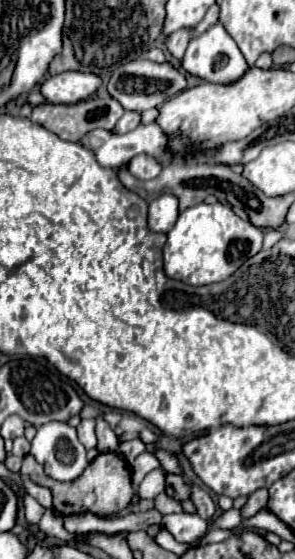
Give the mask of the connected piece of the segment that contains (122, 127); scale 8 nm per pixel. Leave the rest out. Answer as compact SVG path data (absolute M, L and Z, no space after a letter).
M125 112L111 132L113 134L127 134L127 132L135 130L137 126L139 126L139 112Z

